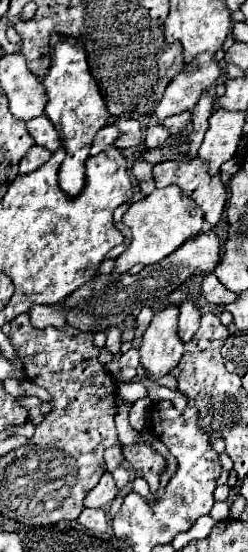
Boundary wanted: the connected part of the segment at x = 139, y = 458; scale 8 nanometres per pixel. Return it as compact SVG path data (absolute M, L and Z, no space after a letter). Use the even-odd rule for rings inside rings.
M145 443L123 447L123 455L133 465L133 469L143 471L143 477L149 483L151 493L155 493L159 489L159 477L167 465L165 457L159 455L151 445L145 445Z

